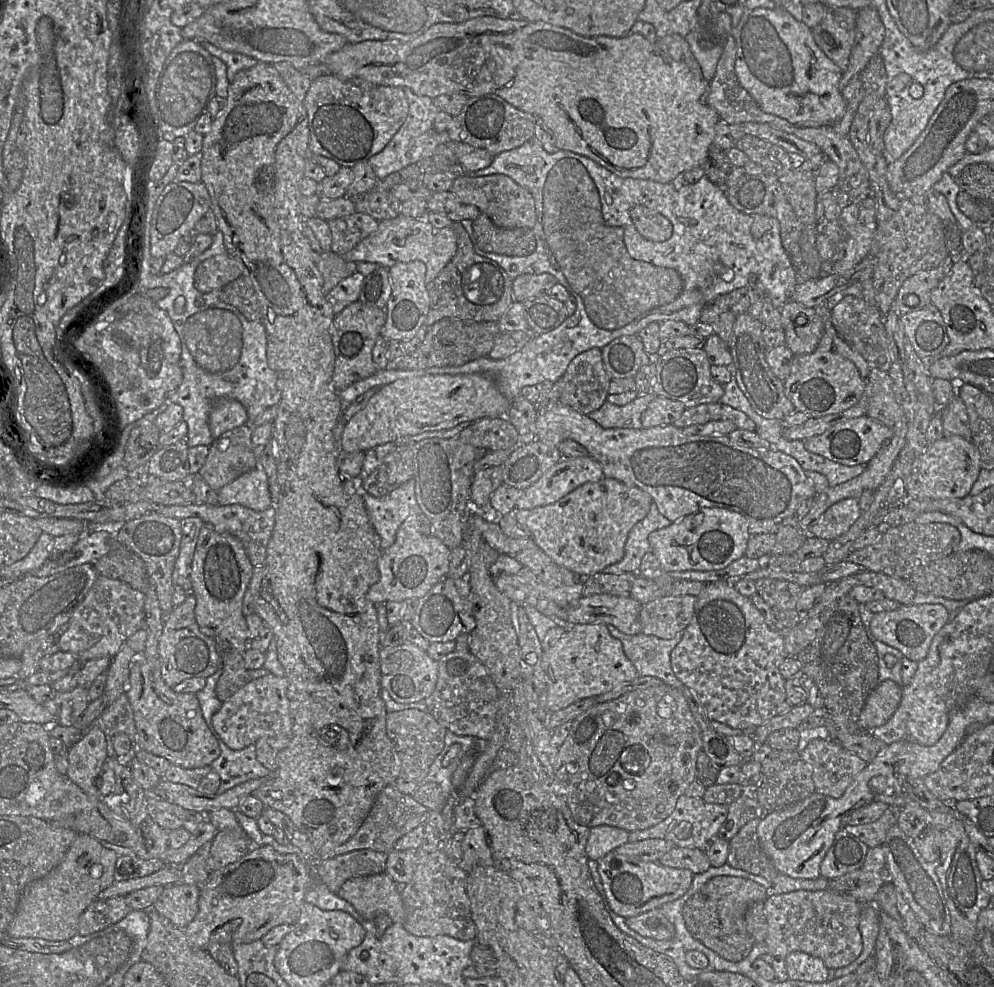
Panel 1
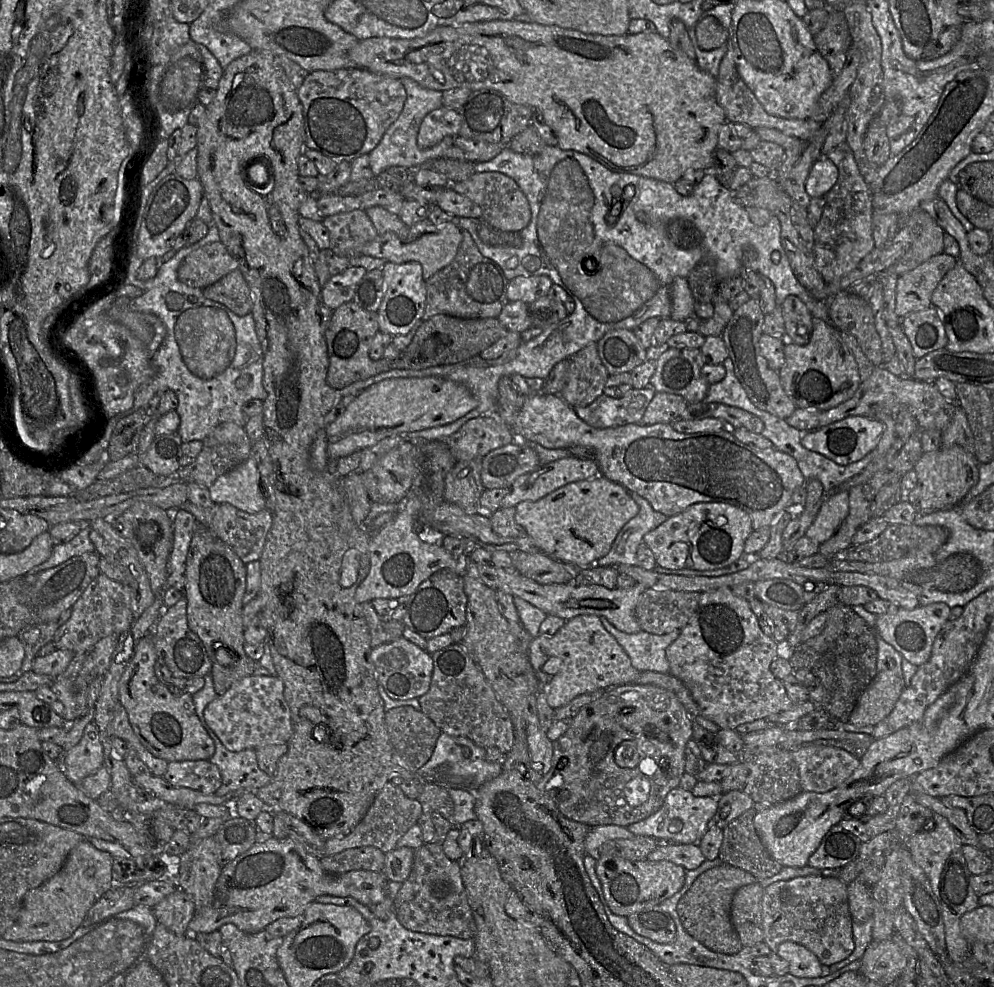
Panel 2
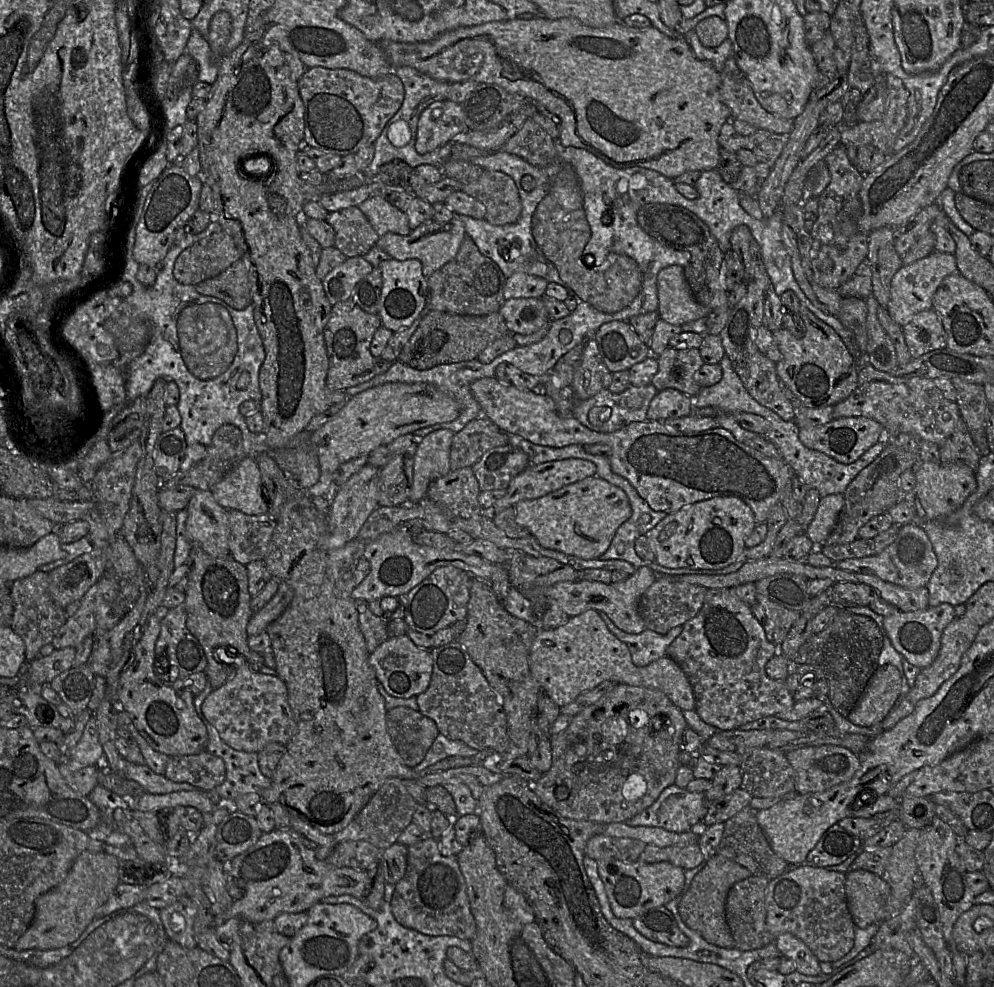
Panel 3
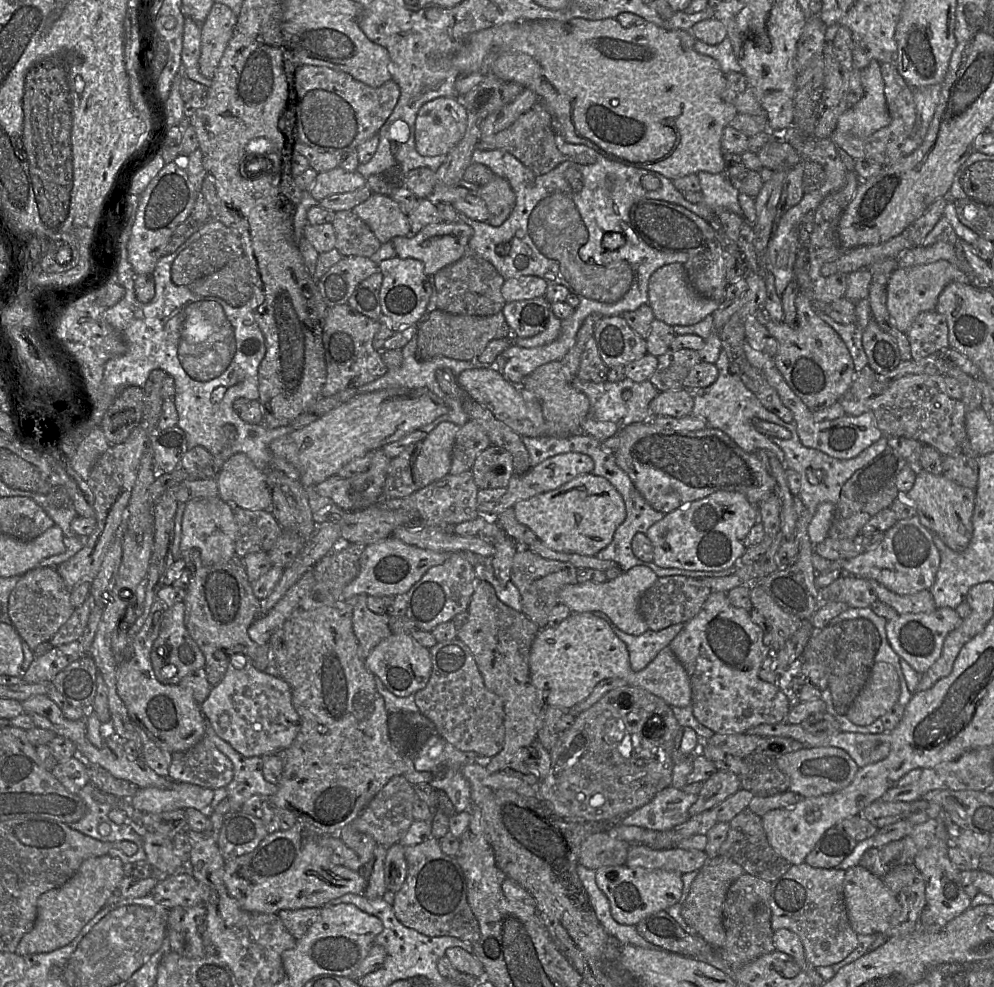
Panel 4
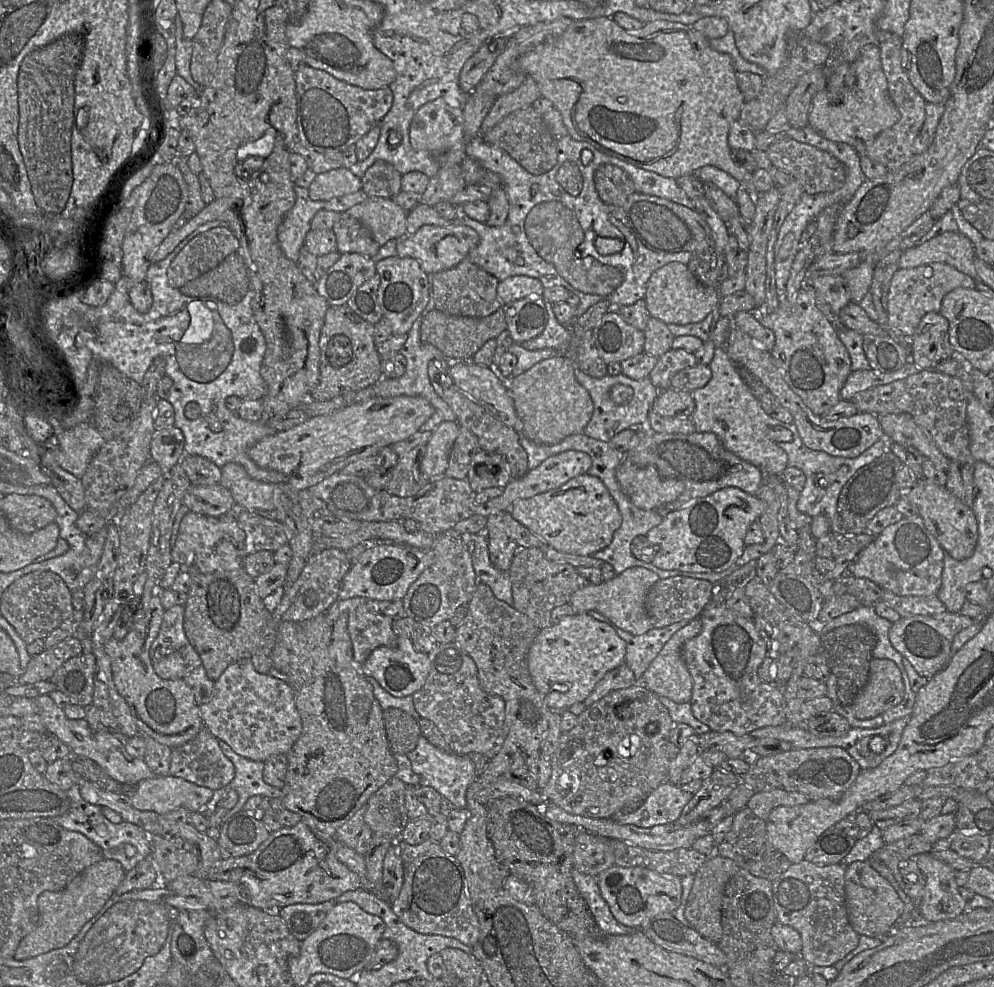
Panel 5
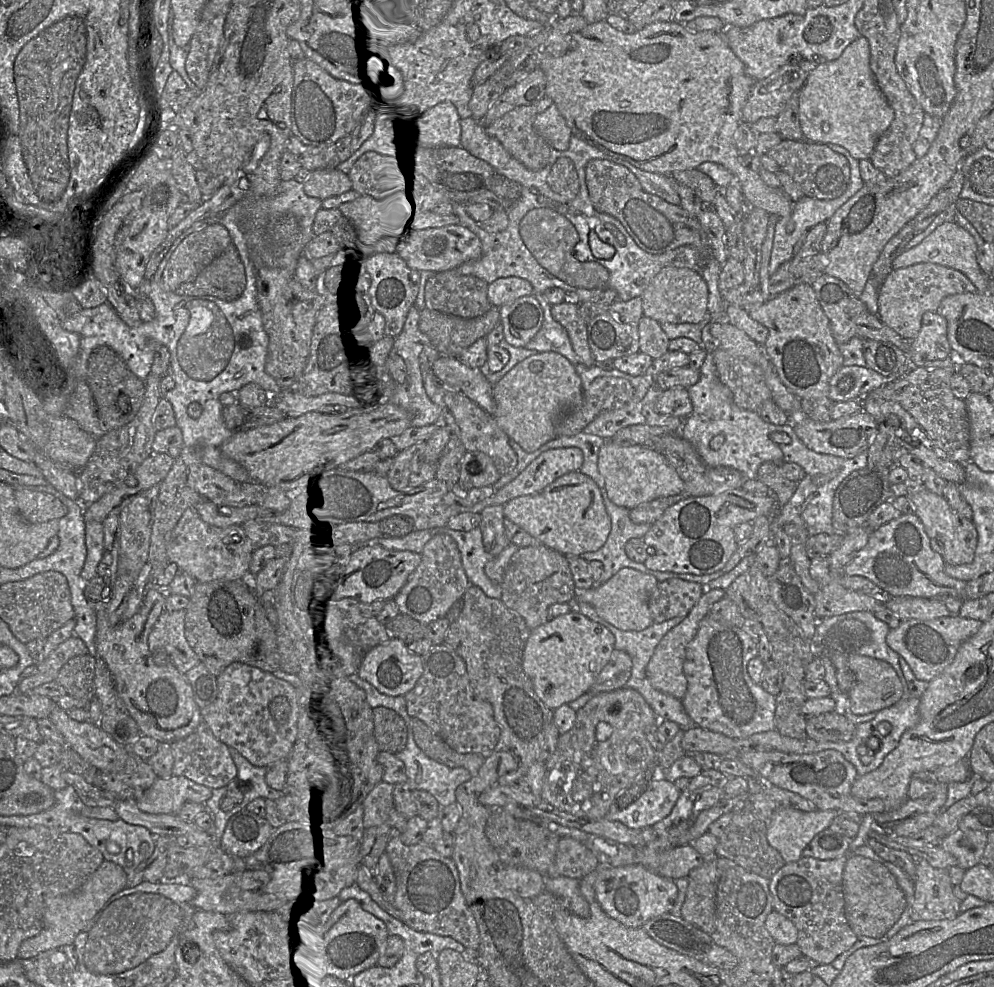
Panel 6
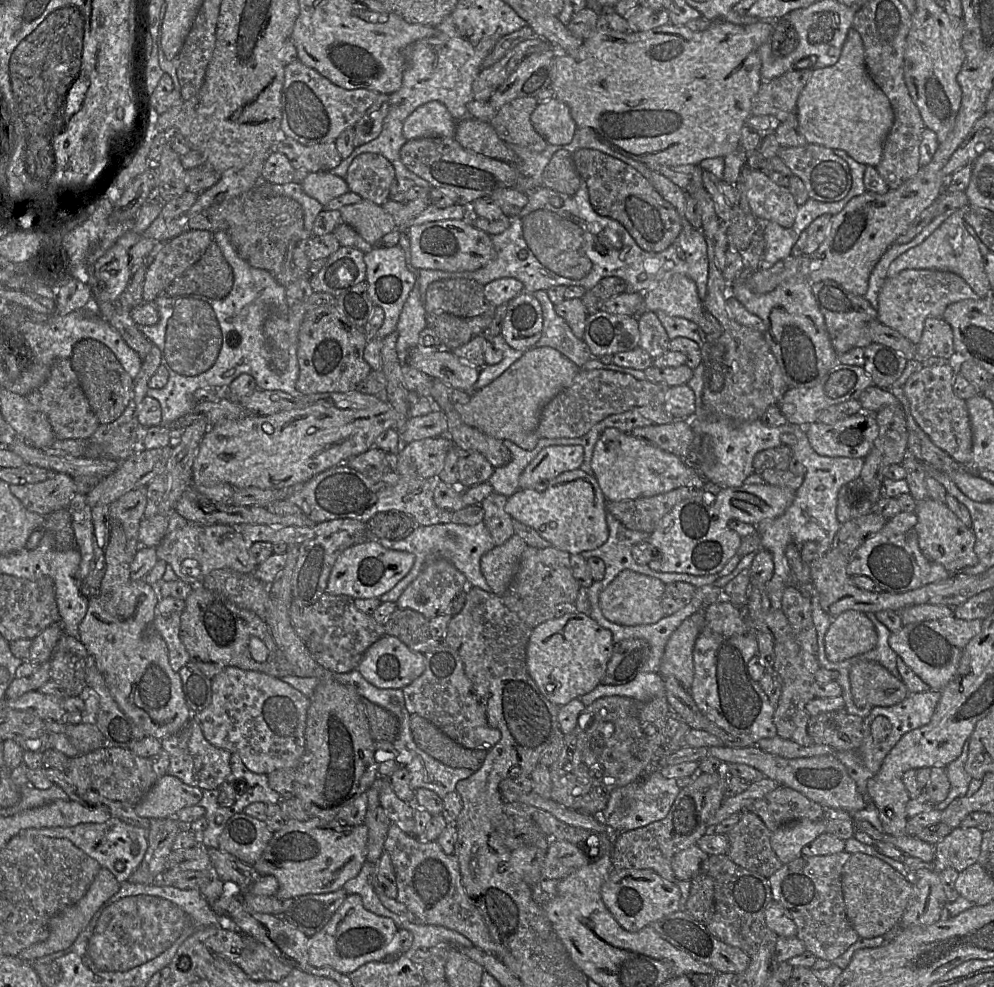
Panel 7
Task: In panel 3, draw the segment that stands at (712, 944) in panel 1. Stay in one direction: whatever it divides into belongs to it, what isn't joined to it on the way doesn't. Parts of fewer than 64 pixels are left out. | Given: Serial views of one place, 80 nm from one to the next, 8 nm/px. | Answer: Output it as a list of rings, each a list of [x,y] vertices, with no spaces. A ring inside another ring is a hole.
[[[718,853],[707,858],[705,865],[694,876],[688,891],[678,905],[684,923],[710,944],[721,948],[735,948],[734,939],[726,922],[725,901],[731,887],[751,875],[747,868]]]

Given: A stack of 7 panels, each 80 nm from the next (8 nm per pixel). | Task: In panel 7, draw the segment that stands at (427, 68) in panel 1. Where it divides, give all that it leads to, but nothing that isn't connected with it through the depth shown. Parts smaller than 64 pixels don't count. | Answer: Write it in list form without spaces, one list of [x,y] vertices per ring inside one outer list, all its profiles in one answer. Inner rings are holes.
[[[714,20],[701,32],[695,32],[684,26],[670,23],[649,31],[621,33],[610,28],[595,30],[573,53],[556,53],[552,63],[551,85],[554,97],[564,102],[570,109],[577,126],[592,129],[602,142],[609,144],[615,151],[636,161],[649,165],[698,165],[706,158],[725,157],[740,147],[741,129],[751,116],[752,99],[763,82],[760,70],[759,48],[769,41],[775,26],[758,22],[748,25],[736,25],[724,20]],[[746,165],[741,174],[754,216],[760,222],[772,221],[784,228],[792,227],[799,205],[788,187],[776,184],[765,173],[750,169]]]

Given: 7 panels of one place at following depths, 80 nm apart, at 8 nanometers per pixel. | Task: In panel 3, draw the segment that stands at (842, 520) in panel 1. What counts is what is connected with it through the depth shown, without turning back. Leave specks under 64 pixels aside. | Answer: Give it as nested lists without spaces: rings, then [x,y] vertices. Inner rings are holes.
[[[830,494],[820,499],[816,513],[805,530],[806,536],[816,546],[821,546],[837,523],[844,506],[843,494]]]

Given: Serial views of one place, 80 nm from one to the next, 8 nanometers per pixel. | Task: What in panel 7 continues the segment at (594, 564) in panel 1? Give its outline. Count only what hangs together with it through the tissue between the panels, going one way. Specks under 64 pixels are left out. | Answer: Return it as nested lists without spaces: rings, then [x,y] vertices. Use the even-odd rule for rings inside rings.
[[[574,469],[563,472],[550,480],[547,485],[543,484],[539,483],[533,489],[519,489],[508,497],[505,504],[505,512],[513,520],[532,527],[542,538],[549,541],[551,546],[566,551],[571,555],[597,549],[607,541],[609,536],[606,522],[607,499],[593,475],[589,475],[580,469]]]

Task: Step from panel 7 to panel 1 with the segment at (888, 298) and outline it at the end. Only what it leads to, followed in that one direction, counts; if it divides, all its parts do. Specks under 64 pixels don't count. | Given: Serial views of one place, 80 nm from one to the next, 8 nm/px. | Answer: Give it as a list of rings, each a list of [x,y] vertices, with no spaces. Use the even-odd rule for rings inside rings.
[[[947,256],[936,268],[919,271],[903,281],[897,291],[897,295],[891,305],[897,316],[902,316],[911,311],[921,309],[931,303],[931,291],[949,272],[954,258]],[[914,294],[918,297],[917,306],[908,306],[906,296]]]

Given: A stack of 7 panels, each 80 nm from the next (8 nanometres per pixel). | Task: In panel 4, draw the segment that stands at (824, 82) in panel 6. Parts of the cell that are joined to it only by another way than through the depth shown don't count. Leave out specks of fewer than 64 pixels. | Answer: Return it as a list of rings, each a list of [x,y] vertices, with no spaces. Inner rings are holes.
[[[872,60],[861,70],[861,83],[864,88],[862,98],[839,117],[830,138],[834,138],[836,132],[865,138],[890,123],[885,83],[879,61]]]

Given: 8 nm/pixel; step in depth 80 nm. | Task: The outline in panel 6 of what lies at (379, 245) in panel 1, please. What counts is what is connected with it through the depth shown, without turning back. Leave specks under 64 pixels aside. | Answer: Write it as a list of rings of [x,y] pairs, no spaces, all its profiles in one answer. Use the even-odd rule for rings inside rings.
[[[460,224],[442,227],[420,227],[401,234],[402,239],[396,251],[405,258],[411,269],[419,272],[452,270],[465,262],[478,259],[482,251],[479,237]]]

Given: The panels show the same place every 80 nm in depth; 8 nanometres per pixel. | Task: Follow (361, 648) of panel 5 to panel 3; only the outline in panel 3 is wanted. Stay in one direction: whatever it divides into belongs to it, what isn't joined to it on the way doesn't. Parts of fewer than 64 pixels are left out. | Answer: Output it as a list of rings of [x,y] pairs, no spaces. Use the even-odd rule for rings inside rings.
[[[356,599],[355,607],[358,611],[359,627],[364,636],[367,650],[371,653],[388,639],[388,621],[374,615],[366,600]]]

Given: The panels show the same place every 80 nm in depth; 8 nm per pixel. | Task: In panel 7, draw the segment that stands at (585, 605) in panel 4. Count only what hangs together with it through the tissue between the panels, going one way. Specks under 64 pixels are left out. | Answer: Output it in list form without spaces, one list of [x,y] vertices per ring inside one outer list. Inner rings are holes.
[[[626,569],[600,593],[600,608],[608,620],[623,626],[654,624],[665,616],[661,605],[664,589],[659,579]]]

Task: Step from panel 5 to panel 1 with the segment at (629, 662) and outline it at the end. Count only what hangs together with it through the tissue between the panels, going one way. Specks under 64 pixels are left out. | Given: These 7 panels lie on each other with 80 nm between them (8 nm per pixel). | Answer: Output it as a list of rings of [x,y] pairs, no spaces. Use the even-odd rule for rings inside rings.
[[[611,624],[606,626],[610,634],[621,641],[624,653],[638,675],[659,678],[663,683],[679,690],[686,687],[675,676],[670,664],[670,653],[681,640],[682,632],[670,639],[662,639],[643,632],[628,635]]]

